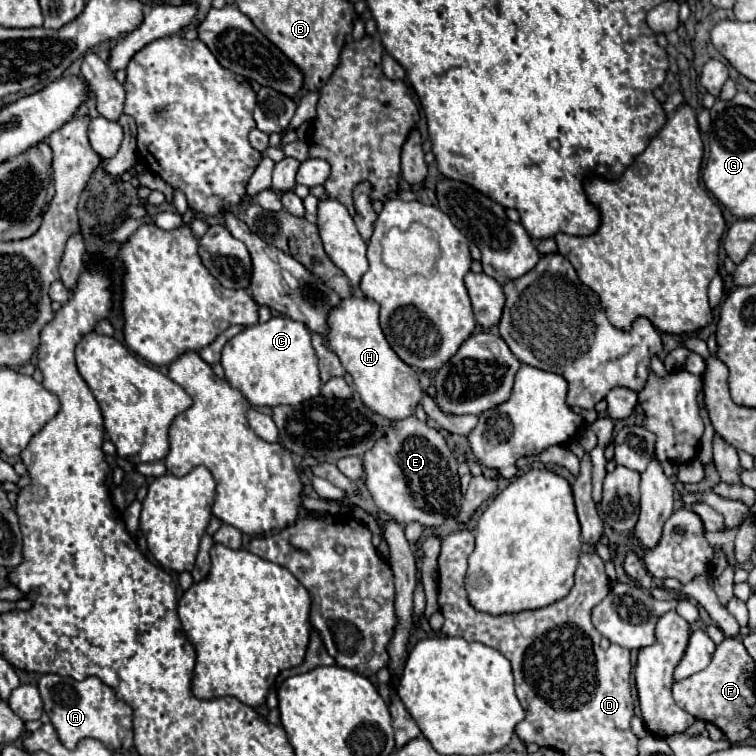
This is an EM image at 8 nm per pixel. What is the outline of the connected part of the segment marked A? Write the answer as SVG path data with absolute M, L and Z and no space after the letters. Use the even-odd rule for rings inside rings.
M46 674L38 682L38 690L44 702L44 710L50 716L58 738L70 750L78 746L84 738L100 740L104 746L116 752L128 752L134 748L134 732L132 732L132 708L118 700L116 692L106 686L100 678L88 676L82 682L74 678L62 678L58 674Z

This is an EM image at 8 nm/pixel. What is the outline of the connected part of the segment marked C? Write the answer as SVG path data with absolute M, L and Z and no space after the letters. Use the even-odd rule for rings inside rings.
M272 316L268 322L254 324L236 334L222 350L222 368L228 384L240 390L254 406L292 406L316 398L322 390L310 330L288 316Z

